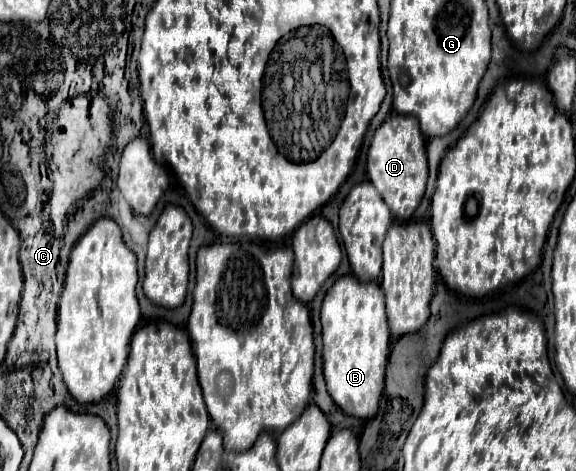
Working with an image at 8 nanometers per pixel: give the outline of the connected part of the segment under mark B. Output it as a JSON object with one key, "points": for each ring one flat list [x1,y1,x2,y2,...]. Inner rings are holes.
{"points":[[346,275,334,283,322,303,324,381,334,403,352,417,372,419,378,413,384,373,390,355,390,333,384,315,384,293,378,283,360,283]]}

